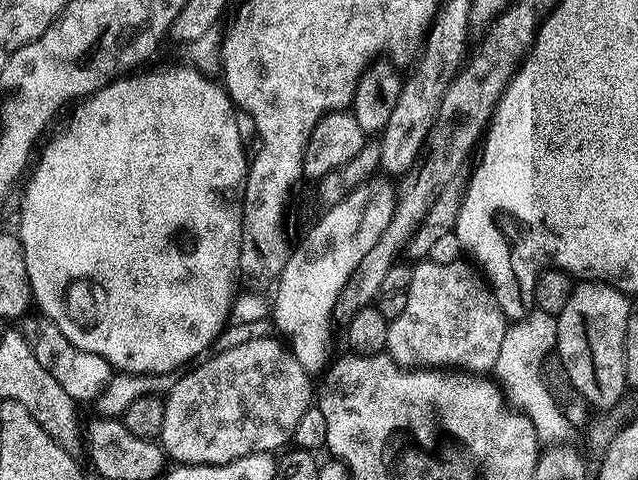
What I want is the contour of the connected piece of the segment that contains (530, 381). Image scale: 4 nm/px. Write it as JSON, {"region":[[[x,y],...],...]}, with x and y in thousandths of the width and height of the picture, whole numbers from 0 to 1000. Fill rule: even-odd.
{"region":[[[843,642],[834,644],[796,677],[792,708],[785,708],[785,742],[779,742],[773,773],[793,835],[828,871],[851,925],[887,923],[895,904],[895,879],[889,873],[887,858],[876,848],[875,833],[864,823],[864,813],[851,790],[851,752],[862,729],[865,735],[871,727],[871,708],[871,656],[857,654]]]}

